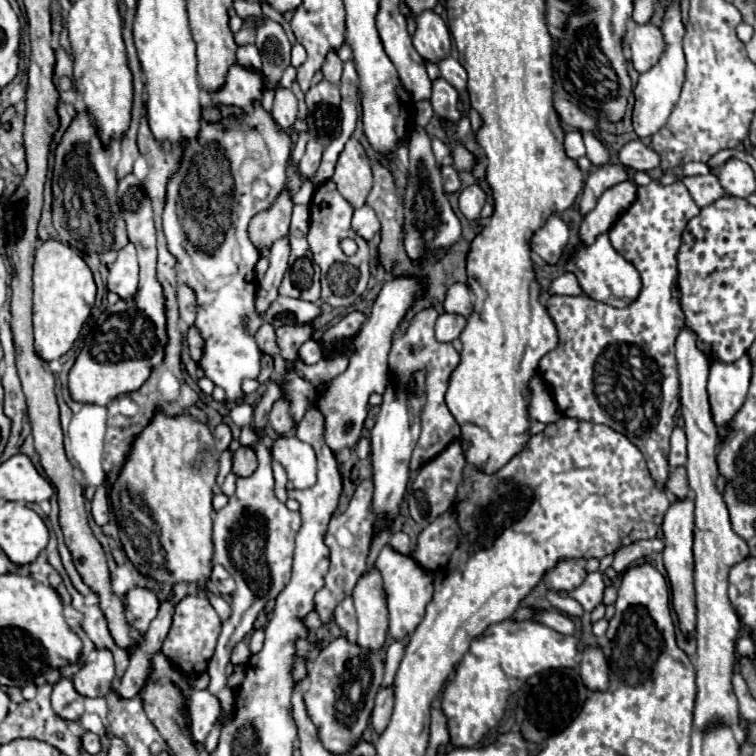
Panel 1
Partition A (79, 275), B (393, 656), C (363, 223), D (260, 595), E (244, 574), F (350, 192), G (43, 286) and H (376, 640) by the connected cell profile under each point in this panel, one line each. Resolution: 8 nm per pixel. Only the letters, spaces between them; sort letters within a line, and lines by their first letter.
A G
B
C
D E
F
H

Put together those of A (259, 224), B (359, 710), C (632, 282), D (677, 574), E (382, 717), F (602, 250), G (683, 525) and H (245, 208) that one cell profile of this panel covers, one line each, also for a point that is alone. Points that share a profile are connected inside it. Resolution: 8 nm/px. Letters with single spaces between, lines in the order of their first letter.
A
B
C F
D G
E
H

